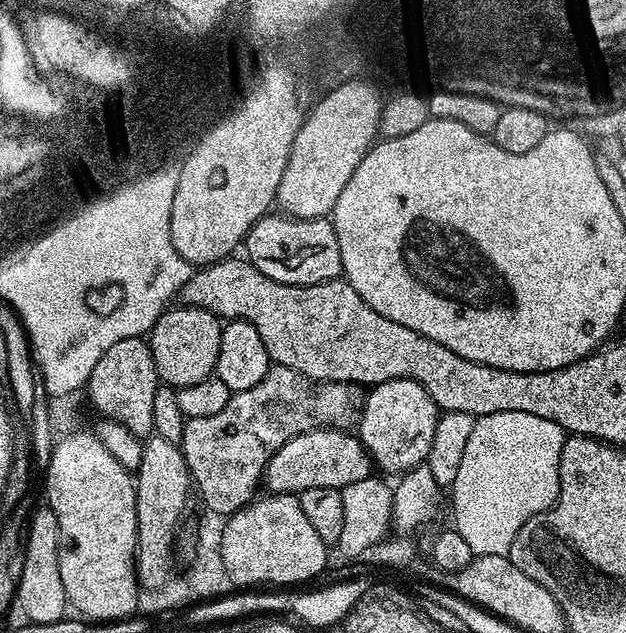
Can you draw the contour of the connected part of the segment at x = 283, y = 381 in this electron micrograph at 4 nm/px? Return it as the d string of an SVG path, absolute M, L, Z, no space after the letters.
M269 366L266 377L254 385L254 389L237 391L226 401L226 406L214 417L194 417L187 420L179 448L184 453L188 472L192 475L195 490L200 490L203 510L213 511L225 517L247 507L257 498L256 486L261 486L268 462L294 437L307 431L332 427L336 431L355 428L360 422L360 410L364 408L365 392L355 383L323 383L306 377L294 369Z

